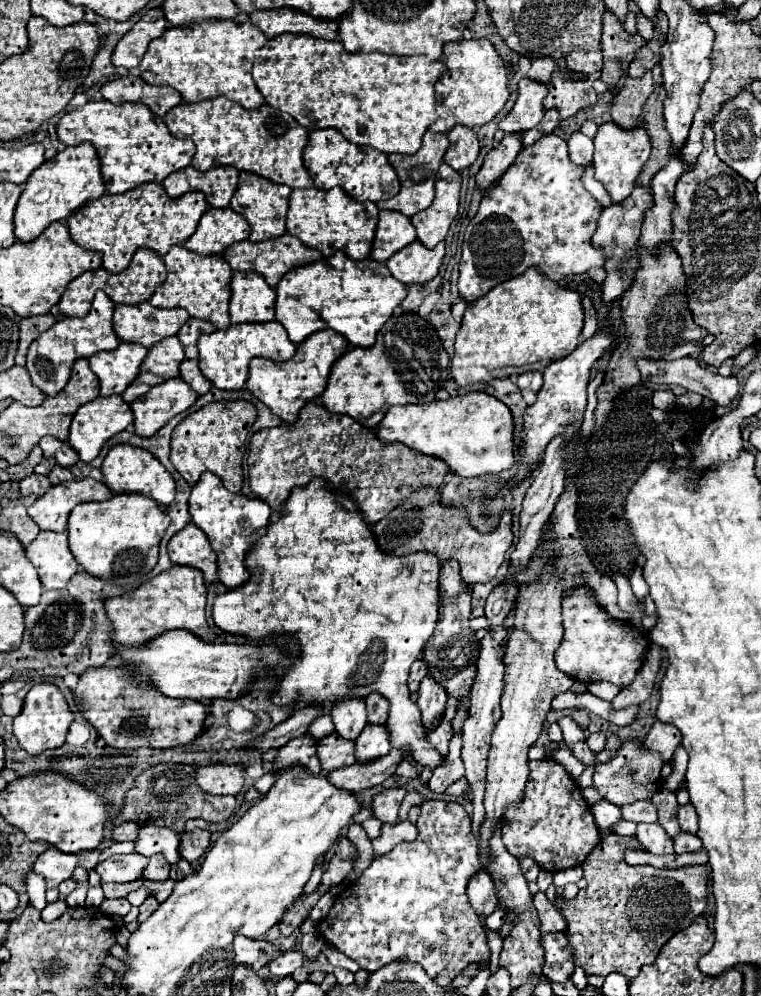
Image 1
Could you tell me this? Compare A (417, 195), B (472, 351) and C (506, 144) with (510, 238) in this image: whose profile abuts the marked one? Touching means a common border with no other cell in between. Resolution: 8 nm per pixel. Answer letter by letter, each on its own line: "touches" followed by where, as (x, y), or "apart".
A: apart
B: touches (516, 276)
C: touches (505, 170)

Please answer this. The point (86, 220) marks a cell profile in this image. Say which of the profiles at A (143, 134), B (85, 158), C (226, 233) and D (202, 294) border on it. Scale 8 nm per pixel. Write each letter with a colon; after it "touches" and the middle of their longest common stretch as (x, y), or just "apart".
A: touches (133, 188)
B: touches (85, 204)
C: touches (196, 226)
D: touches (170, 247)

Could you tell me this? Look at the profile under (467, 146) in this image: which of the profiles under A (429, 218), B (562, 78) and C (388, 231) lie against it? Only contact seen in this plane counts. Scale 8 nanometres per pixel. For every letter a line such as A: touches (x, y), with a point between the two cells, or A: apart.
A: touches (451, 166)
B: apart
C: apart

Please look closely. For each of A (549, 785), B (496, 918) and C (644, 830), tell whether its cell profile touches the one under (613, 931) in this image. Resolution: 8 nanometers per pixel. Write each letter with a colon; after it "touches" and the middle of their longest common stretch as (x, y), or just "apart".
A: touches (591, 850)
B: apart
C: touches (639, 842)

